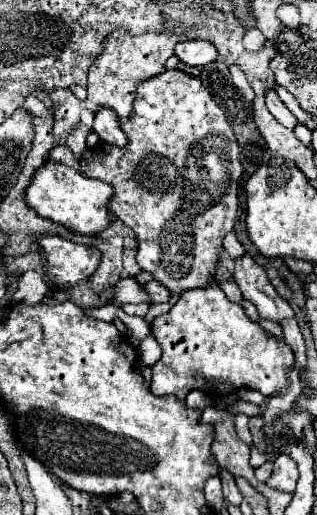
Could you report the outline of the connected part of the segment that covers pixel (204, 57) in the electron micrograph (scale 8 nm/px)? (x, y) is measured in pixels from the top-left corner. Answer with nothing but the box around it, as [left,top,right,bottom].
[174,39,218,67]

